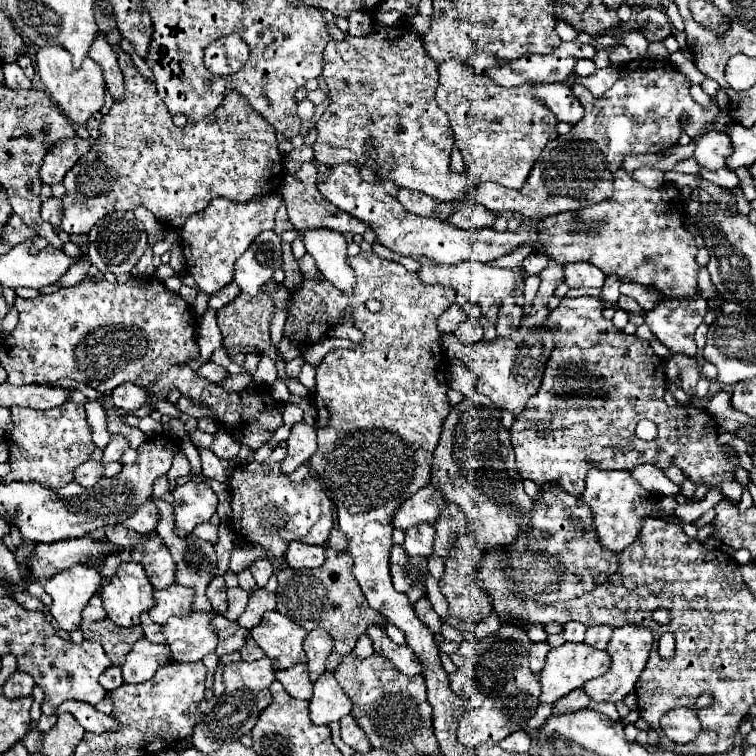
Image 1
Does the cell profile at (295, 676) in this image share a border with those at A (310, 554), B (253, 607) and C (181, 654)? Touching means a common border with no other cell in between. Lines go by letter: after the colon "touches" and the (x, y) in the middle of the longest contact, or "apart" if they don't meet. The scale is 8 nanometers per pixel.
A: apart
B: apart
C: apart

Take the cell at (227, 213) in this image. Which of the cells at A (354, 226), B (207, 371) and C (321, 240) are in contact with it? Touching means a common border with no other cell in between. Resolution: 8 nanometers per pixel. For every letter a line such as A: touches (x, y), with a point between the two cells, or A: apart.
A: touches (282, 197)
B: apart
C: apart

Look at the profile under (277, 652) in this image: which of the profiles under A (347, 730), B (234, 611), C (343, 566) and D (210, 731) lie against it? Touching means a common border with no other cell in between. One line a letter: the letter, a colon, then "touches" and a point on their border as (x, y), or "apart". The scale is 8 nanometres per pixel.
A: apart
B: apart
C: touches (292, 620)
D: touches (272, 661)

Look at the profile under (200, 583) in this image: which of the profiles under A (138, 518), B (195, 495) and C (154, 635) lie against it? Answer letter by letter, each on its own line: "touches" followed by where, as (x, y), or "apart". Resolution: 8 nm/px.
A: touches (157, 511)
B: touches (178, 535)
C: apart

